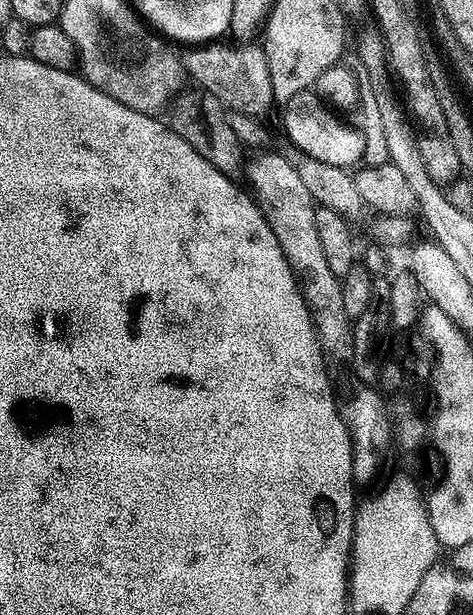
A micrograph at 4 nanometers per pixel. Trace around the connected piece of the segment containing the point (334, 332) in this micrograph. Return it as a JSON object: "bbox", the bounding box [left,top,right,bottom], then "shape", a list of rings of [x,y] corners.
{"bbox":[246,152,354,359],"shape":[[[256,152],[256,154],[247,159],[246,162],[246,174],[248,170],[248,182],[247,185],[250,187],[250,193],[256,203],[256,207],[260,209],[262,212],[262,216],[267,220],[270,224],[270,232],[274,232],[274,236],[278,236],[278,240],[280,241],[280,247],[282,248],[282,252],[286,256],[286,260],[290,264],[290,268],[296,274],[296,280],[300,283],[300,291],[302,292],[302,296],[306,300],[306,304],[308,305],[308,311],[310,312],[310,316],[312,317],[312,322],[316,326],[316,335],[320,338],[320,347],[324,349],[325,355],[331,356],[332,354],[336,358],[345,358],[347,359],[352,352],[352,331],[354,329],[353,319],[348,318],[346,316],[346,307],[342,304],[342,278],[341,275],[335,274],[334,272],[330,272],[330,263],[326,261],[326,255],[322,253],[322,240],[318,240],[318,224],[314,224],[314,216],[316,215],[316,202],[310,196],[310,191],[306,189],[306,184],[302,184],[302,179],[298,177],[298,172],[296,171],[293,159],[290,157],[283,158],[280,154],[260,154],[264,152]]]}

